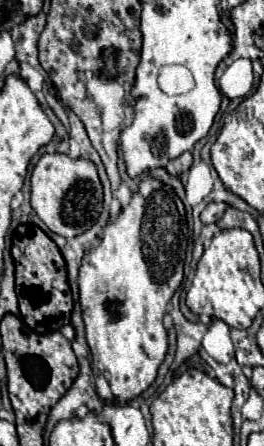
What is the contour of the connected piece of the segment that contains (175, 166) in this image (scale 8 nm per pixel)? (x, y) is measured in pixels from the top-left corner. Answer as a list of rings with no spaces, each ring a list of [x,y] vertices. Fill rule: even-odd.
[[[184,152],[180,158],[172,160],[172,162],[166,166],[166,170],[168,170],[170,176],[180,178],[184,172],[188,172],[190,166],[192,166],[192,154],[190,154],[190,152]]]

